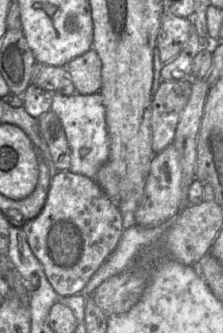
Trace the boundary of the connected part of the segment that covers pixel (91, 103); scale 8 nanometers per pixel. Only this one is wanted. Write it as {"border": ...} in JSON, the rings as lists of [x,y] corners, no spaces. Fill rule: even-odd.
{"border":[[[100,92],[70,96],[53,93],[51,111],[61,120],[70,148],[70,171],[95,179],[99,169],[108,162],[110,141],[106,125],[105,107]]]}

